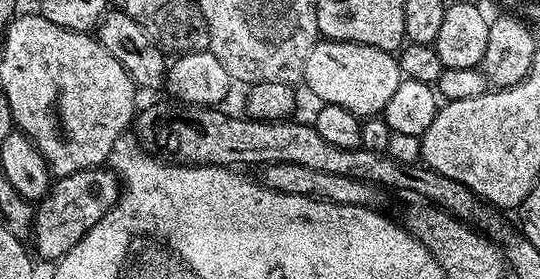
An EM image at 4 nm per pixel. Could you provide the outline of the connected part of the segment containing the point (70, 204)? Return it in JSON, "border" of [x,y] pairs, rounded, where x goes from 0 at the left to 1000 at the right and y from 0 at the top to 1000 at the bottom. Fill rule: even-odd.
{"border":[[[174,595],[107,642],[65,738],[61,799],[63,907],[107,932],[122,918],[156,846],[202,760],[224,692],[220,627],[204,602]]]}

